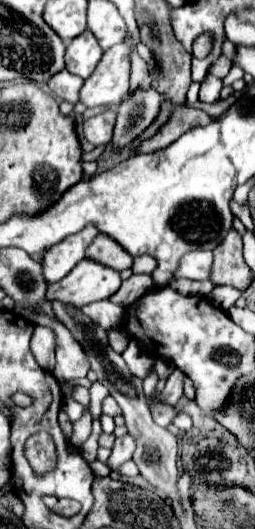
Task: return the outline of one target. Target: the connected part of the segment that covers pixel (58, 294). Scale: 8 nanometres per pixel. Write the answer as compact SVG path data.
M83 259L61 281L49 285L47 299L85 307L89 303L109 299L119 289L119 285L119 271L113 271L111 267L105 267L93 259Z

